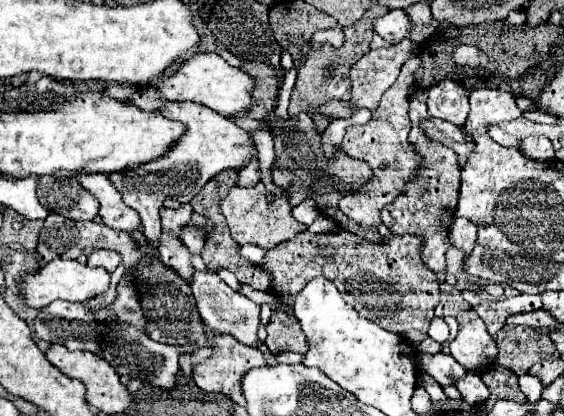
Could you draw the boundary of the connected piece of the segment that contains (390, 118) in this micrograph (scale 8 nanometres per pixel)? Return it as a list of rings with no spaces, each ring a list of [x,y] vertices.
[[[419,56],[409,58],[403,64],[401,74],[395,80],[395,84],[383,94],[379,108],[373,112],[373,118],[363,126],[349,126],[345,130],[343,152],[351,158],[365,160],[369,164],[369,168],[373,170],[373,178],[367,184],[363,184],[359,190],[345,194],[339,200],[339,210],[343,214],[347,214],[351,220],[355,220],[367,228],[377,228],[381,224],[381,220],[379,220],[381,208],[385,204],[393,202],[397,198],[397,194],[401,194],[405,182],[409,182],[409,178],[413,178],[413,174],[417,172],[417,166],[421,164],[419,154],[407,142],[407,134],[411,130],[411,120],[407,116],[407,102],[409,102],[407,88],[413,84],[413,72],[419,68],[419,64],[421,64]]]

